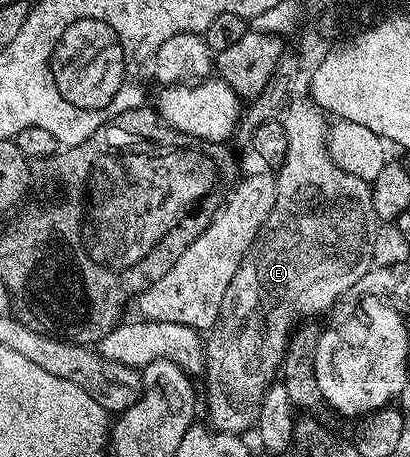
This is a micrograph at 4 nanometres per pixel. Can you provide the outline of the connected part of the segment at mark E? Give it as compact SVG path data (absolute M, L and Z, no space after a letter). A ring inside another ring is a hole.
M312 101L297 102L290 102L283 115L287 153L275 175L275 209L271 209L264 230L247 249L235 277L231 277L221 317L203 347L203 376L209 386L208 422L214 431L241 435L256 424L263 397L278 378L289 337L299 321L317 317L313 315L324 311L332 312L375 263L373 254L377 251L379 220L373 212L373 188L366 180L355 177L355 173L347 173L335 165L330 157L326 112Z

